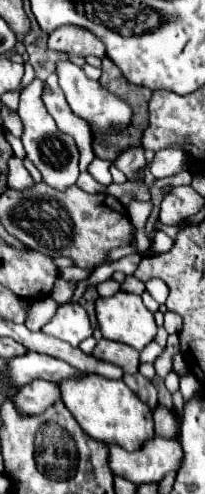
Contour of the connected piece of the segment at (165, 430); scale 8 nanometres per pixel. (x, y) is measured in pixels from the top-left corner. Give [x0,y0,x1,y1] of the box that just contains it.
[153,407,177,437]

